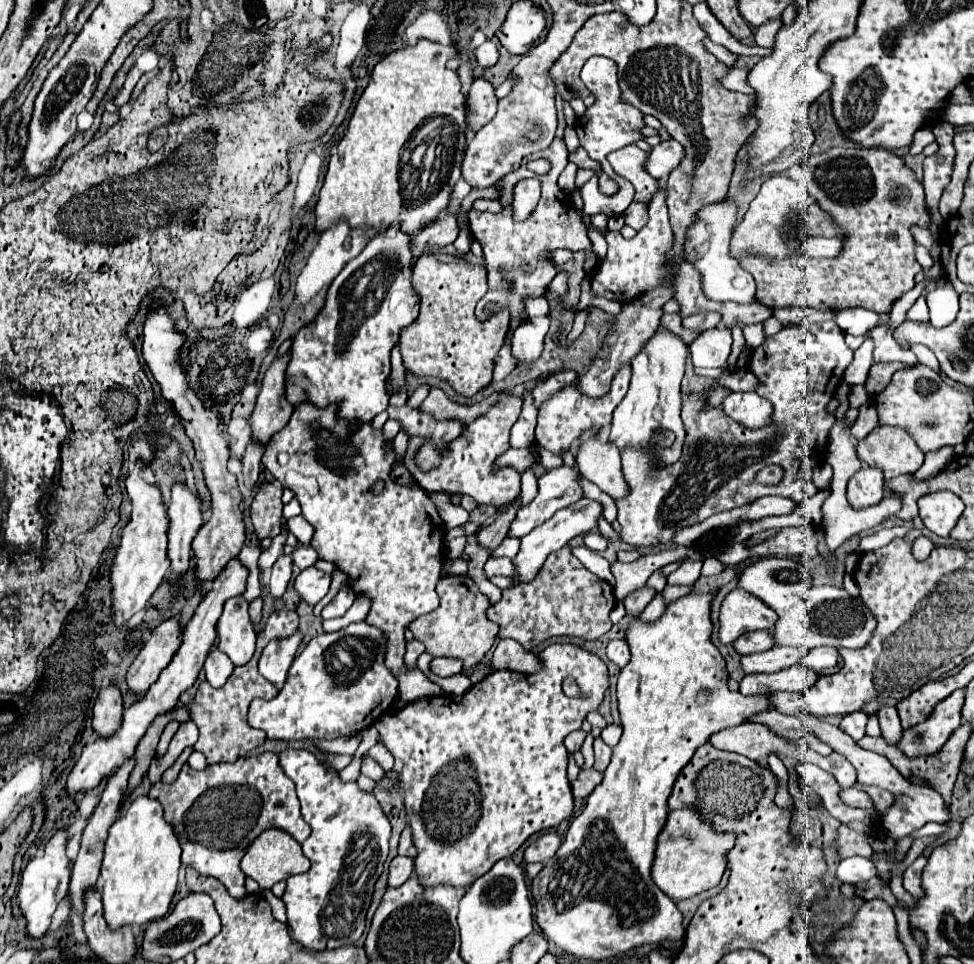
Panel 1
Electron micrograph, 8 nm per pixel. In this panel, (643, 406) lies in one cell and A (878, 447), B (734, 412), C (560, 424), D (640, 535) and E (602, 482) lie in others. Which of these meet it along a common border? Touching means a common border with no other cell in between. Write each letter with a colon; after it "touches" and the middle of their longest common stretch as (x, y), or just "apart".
A: apart
B: apart
C: touches (624, 395)
D: touches (683, 442)
E: touches (614, 446)

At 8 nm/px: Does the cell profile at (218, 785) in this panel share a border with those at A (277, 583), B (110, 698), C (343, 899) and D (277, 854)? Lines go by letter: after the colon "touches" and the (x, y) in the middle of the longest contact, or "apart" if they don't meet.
A: apart
B: apart
C: touches (296, 796)
D: touches (257, 836)

